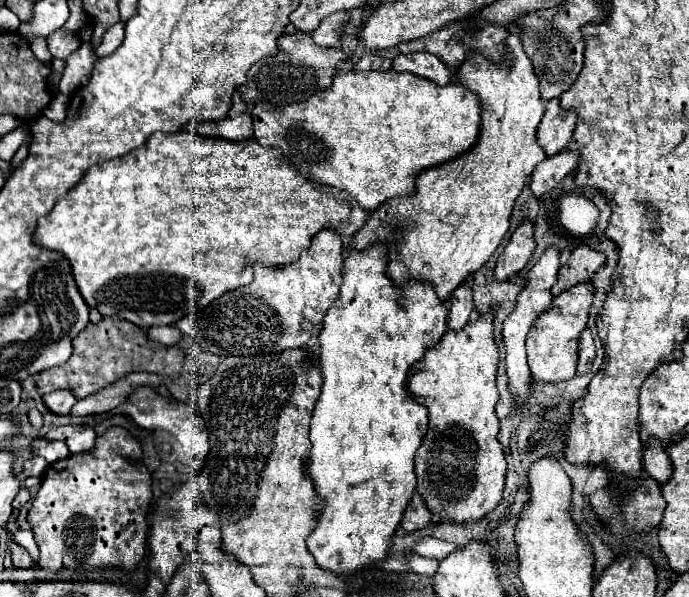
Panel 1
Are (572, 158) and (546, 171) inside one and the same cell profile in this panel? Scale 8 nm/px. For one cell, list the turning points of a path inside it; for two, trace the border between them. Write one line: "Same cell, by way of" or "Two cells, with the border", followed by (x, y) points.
Same cell, by way of (559, 161)

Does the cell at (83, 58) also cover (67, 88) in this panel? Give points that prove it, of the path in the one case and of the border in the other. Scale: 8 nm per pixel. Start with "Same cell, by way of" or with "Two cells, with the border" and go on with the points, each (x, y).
Same cell, by way of (82, 62), (75, 66)

